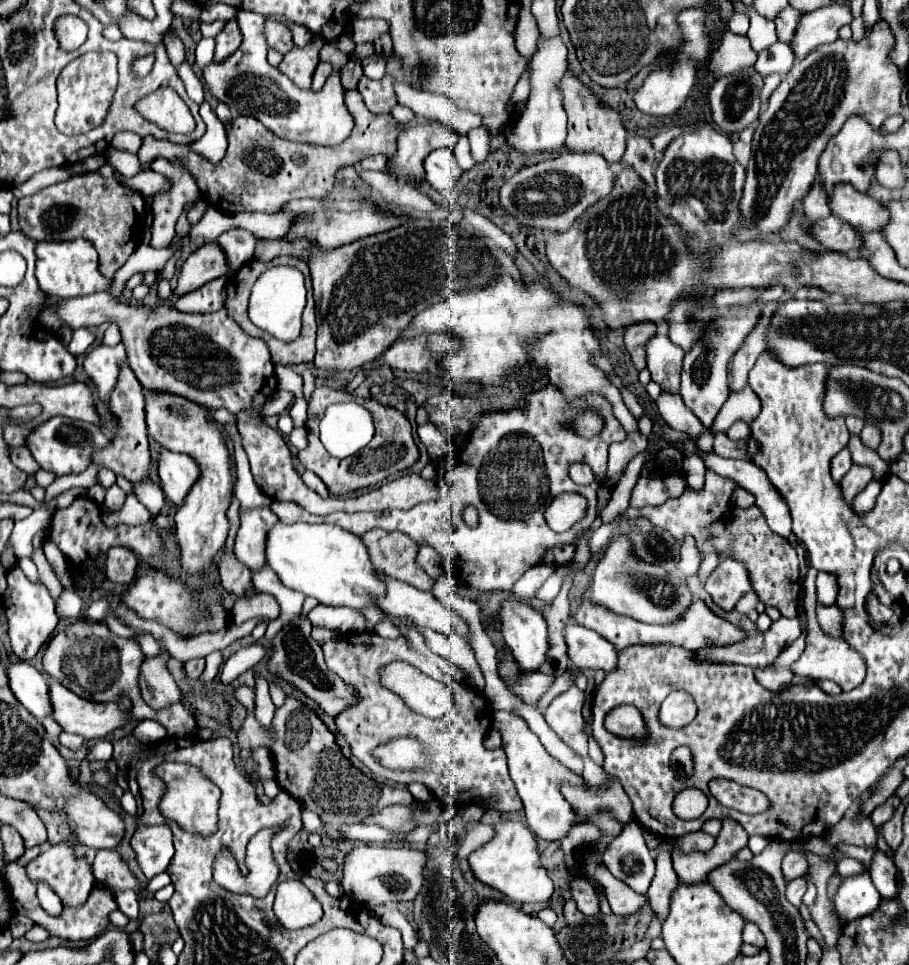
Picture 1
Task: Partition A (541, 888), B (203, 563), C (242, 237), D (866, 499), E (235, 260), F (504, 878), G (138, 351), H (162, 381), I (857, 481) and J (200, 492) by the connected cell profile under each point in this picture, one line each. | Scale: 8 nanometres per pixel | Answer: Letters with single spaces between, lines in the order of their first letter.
A F
B J
C E
D
G H
I

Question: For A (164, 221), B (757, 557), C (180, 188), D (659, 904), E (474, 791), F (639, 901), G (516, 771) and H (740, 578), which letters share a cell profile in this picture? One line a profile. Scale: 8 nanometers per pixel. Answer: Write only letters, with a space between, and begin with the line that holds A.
A C
B
D
E
F
G
H

